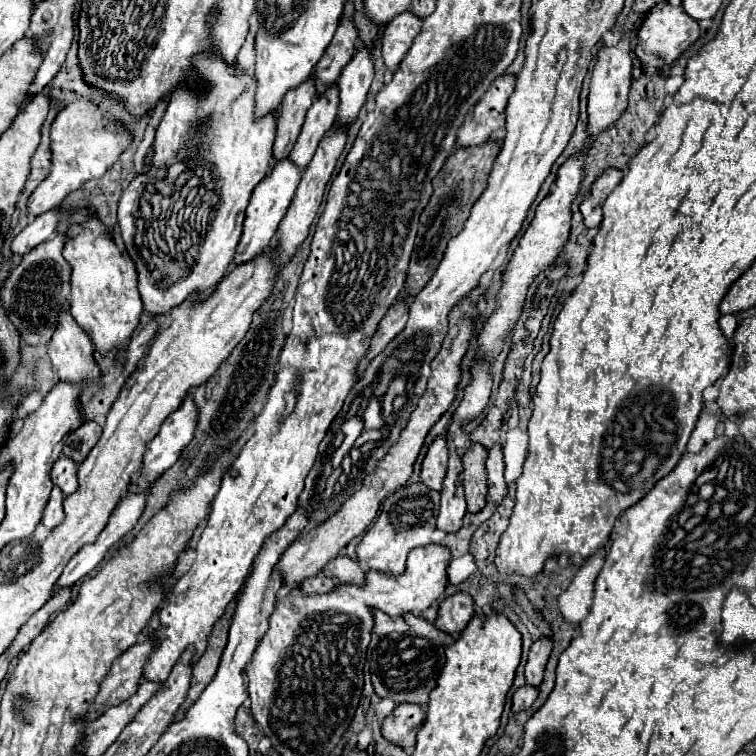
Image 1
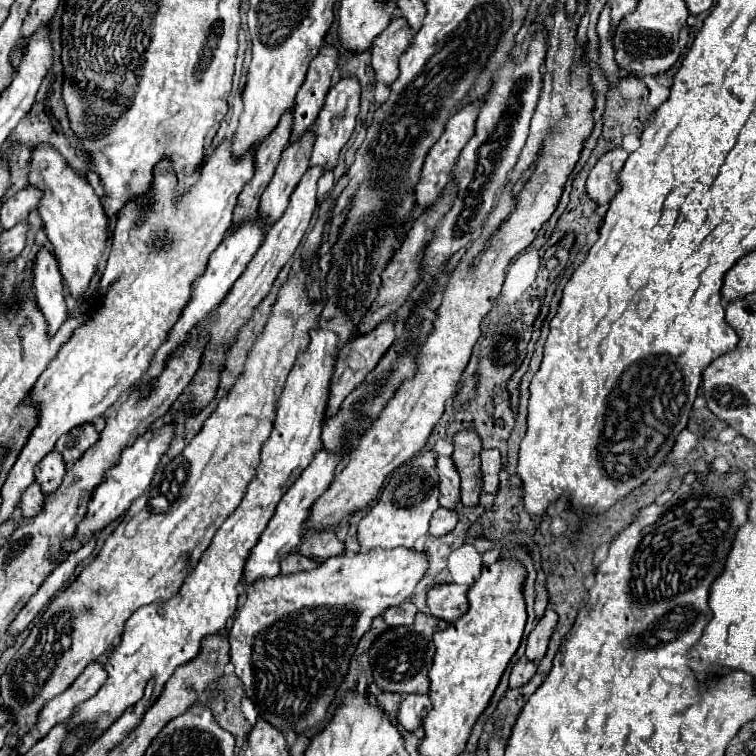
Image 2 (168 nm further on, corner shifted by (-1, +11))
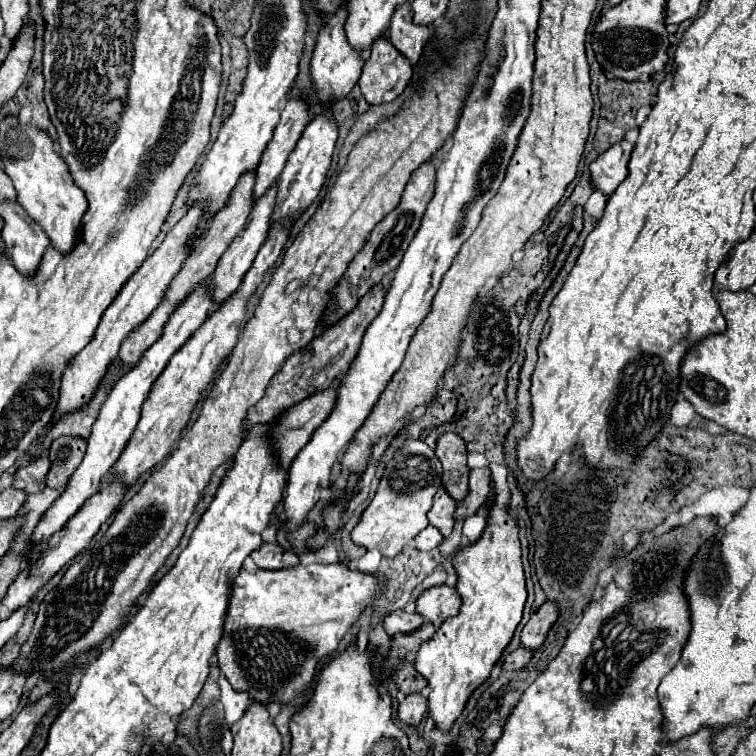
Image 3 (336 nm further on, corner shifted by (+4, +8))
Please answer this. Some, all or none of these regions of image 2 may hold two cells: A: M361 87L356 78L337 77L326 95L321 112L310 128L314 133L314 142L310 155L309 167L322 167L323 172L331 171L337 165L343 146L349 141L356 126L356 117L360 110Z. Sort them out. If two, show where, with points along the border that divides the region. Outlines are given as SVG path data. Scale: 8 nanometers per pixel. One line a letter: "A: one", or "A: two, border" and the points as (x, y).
A: one

